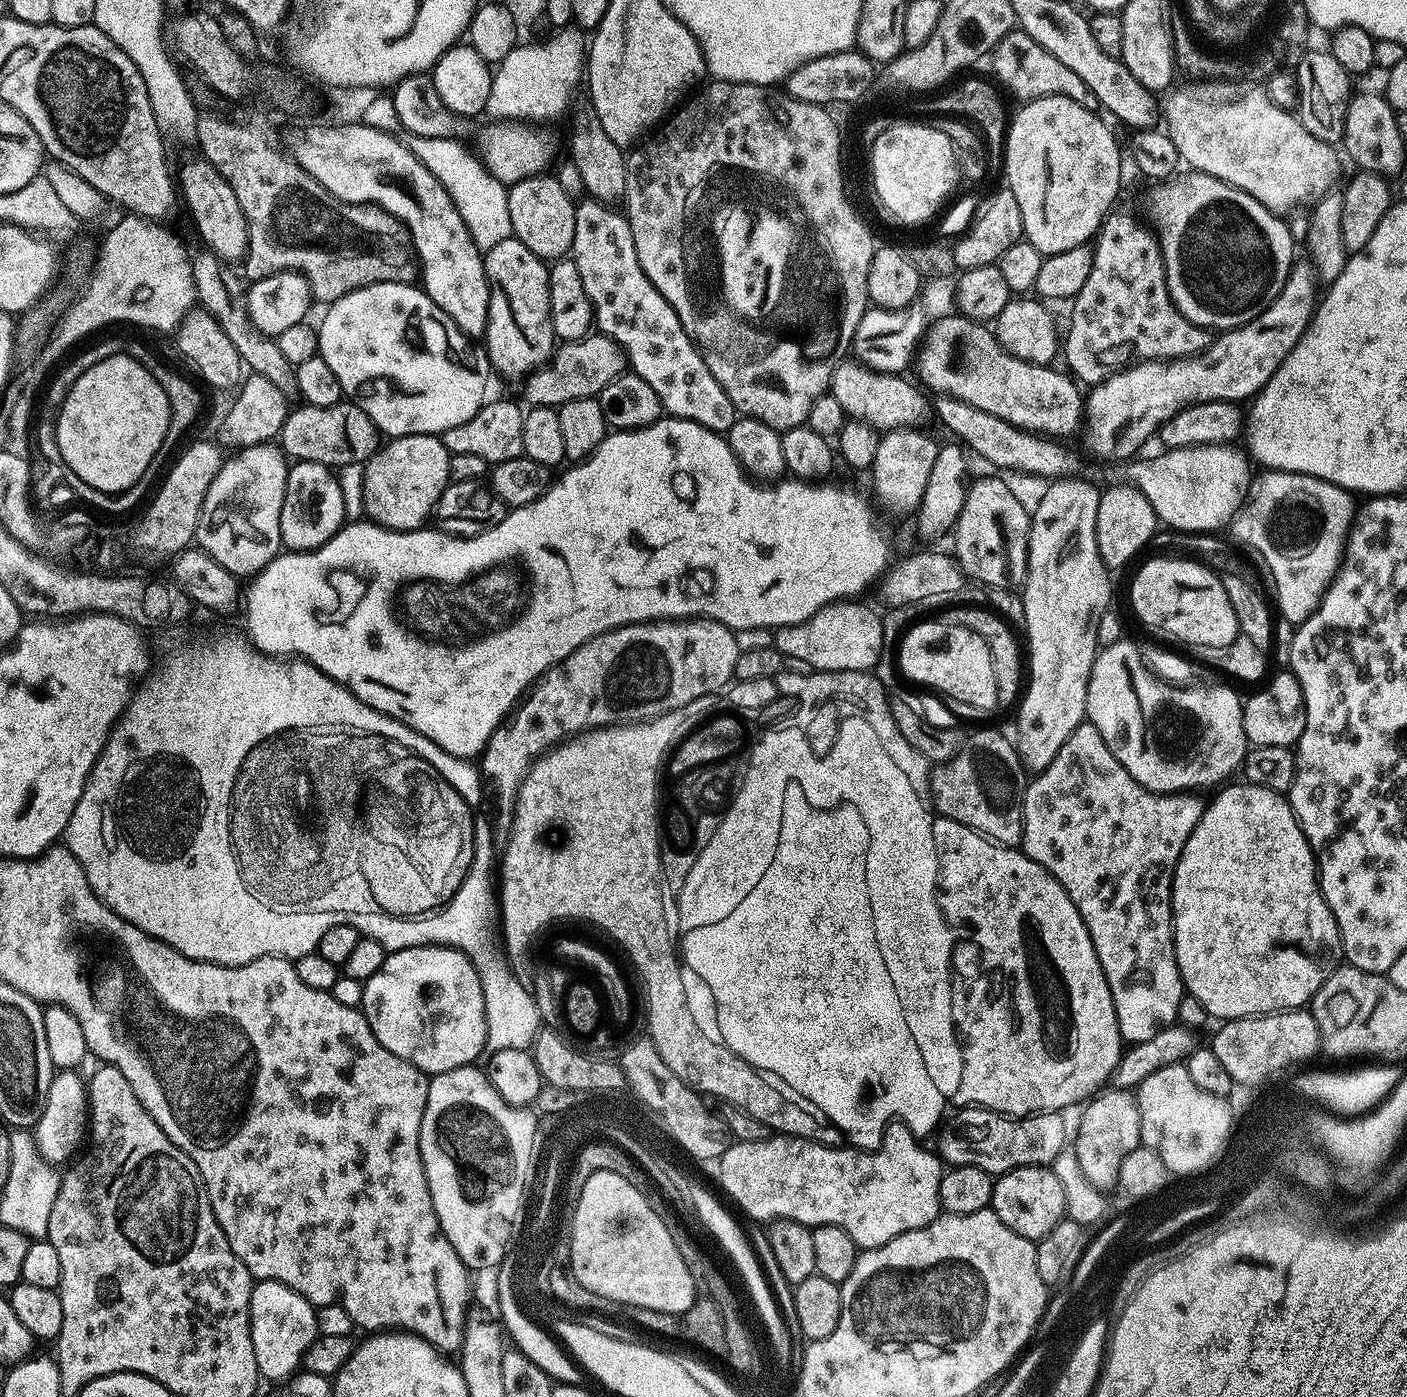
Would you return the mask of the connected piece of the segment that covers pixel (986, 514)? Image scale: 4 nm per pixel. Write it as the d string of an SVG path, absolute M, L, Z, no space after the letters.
M984 476L981 480L976 480L967 485L967 503L956 520L954 534L956 534L956 550L954 556L963 565L965 573L976 580L981 580L982 585L987 587L1002 587L1009 589L1019 589L1025 583L1028 575L1028 537L1004 536L1000 528L996 528L996 516L992 512L1016 512L1020 504L1016 501L1016 496L1012 492L1003 492L1004 484L1000 480L995 480L992 476Z

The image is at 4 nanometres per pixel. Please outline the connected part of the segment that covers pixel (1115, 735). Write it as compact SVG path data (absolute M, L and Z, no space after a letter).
M1120 639L1096 653L1086 690L1084 714L1087 723L1093 724L1098 734L1102 734L1114 758L1118 758L1118 762L1122 762L1130 775L1149 792L1192 794L1200 790L1196 788L1215 789L1223 785L1229 779L1227 776L1243 765L1250 747L1242 726L1242 696L1232 688L1194 688L1165 683L1143 664L1140 648L1128 640Z

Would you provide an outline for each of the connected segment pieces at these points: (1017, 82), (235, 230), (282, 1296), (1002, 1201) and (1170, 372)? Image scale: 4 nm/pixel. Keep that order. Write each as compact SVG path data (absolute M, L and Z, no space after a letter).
M1023 30L1007 32L996 43L996 47L992 49L990 53L991 60L992 72L996 75L994 77L995 83L1005 93L1008 91L1016 99L1016 102L1037 100L1043 96L1061 96L1078 102L1078 106L1082 106L1091 112L1096 112L1101 107L1098 98L1091 93L1090 88L1086 86L1086 82L1074 74L1069 66L1060 62L1049 50L1043 49L1038 42L1030 38L1029 34Z
M197 158L181 166L180 176L178 172L178 188L182 193L183 203L184 200L188 203L188 212L196 223L197 232L204 239L203 245L222 262L243 261L248 255L247 220L226 178L222 178L222 174L218 174L218 170L214 170L214 166L207 160Z
M262 1280L253 1287L248 1307L248 1325L252 1327L254 1358L265 1381L287 1381L301 1367L305 1352L318 1335L316 1315L317 1309L306 1298L277 1280Z
M1031 1164L1021 1168L1011 1168L992 1186L991 1211L996 1212L998 1218L1002 1218L1002 1222L1010 1226L1010 1230L1022 1234L1033 1242L1041 1241L1060 1225L1066 1216L1066 1206L1066 1194L1063 1193L1062 1183L1048 1166Z
M1297 259L1293 263L1290 274L1274 302L1258 314L1258 318L1251 320L1249 324L1244 324L1240 328L1227 329L1223 334L1209 345L1207 351L1202 354L1202 358L1190 358L1173 362L1140 362L1127 367L1125 370L1115 371L1109 375L1103 383L1095 385L1091 389L1092 393L1087 393L1086 406L1088 409L1089 421L1092 420L1092 432L1096 435L1096 448L1104 455L1104 458L1111 458L1113 461L1127 461L1135 457L1136 452L1148 439L1155 437L1157 432L1168 419L1174 418L1182 410L1192 407L1198 403L1214 402L1215 400L1225 400L1231 402L1247 401L1255 397L1261 388L1266 386L1266 382L1282 366L1286 354L1294 350L1298 338L1308 329L1308 324L1312 321L1312 316L1316 312L1318 303L1318 292L1316 296L1316 286L1318 287L1318 277L1316 267L1311 259Z

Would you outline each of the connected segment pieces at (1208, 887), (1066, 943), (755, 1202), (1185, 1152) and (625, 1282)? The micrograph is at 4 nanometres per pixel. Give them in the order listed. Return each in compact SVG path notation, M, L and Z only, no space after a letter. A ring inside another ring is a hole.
M1239 783L1221 787L1215 793L1217 796L1213 798L1212 804L1210 800L1205 807L1198 826L1194 826L1190 838L1184 843L1172 879L1172 936L1176 939L1176 961L1180 967L1180 976L1184 980L1187 995L1196 998L1207 1015L1212 1018L1217 1016L1217 1021L1220 1022L1237 1020L1243 1016L1263 1016L1270 1012L1303 1009L1316 995L1316 991L1328 981L1330 974L1342 964L1340 930L1334 914L1328 911L1327 901L1320 893L1319 879L1314 878L1313 850L1292 813L1289 797L1274 790L1266 790L1262 786Z
M948 823L948 834L954 832L952 834L954 840L962 840L962 844L948 842L948 846L954 848L956 854L960 848L960 856L954 858L962 858L962 862L946 862L946 870L950 870L950 872L954 870L954 876L947 874L948 878L946 878L944 875L946 890L944 908L948 908L948 916L952 916L952 920L956 920L956 924L960 924L960 932L964 932L964 936L972 936L972 944L968 944L968 948L972 948L972 952L968 952L968 948L964 948L964 952L960 952L960 956L956 956L956 964L960 964L960 972L964 972L964 976L968 976L968 980L964 980L964 992L960 992L960 996L956 996L956 1000L960 1000L960 1016L956 1016L956 1020L960 1020L960 1028L964 1028L964 1032L968 1032L968 1036L972 1036L972 1052L968 1052L968 1072L963 1072L964 1088L960 1088L960 1096L951 1097L951 1103L966 1100L970 1106L988 1108L992 1112L999 1112L1001 1116L1013 1118L1031 1116L1037 1112L1060 1112L1065 1110L1064 1108L1070 1107L1071 1104L1083 1105L1104 1086L1103 1083L1106 1084L1111 1079L1122 1055L1120 1027L1110 994L1110 986L1106 982L1102 967L1096 963L1093 949L1089 947L1090 934L1086 930L1074 902L1070 902L1066 890L1042 865L1031 860L1019 847L997 844L995 840L981 836L973 828L966 826L960 828L961 824ZM968 964L972 964L972 968L980 968L980 972L984 972L984 976L976 976L976 972L968 972Z
M893 1122L888 1125L887 1132L884 1133L884 1143L875 1150L865 1150L855 1146L829 1146L823 1142L817 1142L812 1138L803 1136L786 1136L783 1134L772 1134L769 1140L744 1140L741 1144L729 1143L728 1149L720 1155L718 1167L720 1167L720 1184L724 1187L724 1192L745 1212L748 1216L753 1216L756 1220L771 1222L773 1220L794 1220L799 1224L815 1226L817 1224L833 1224L839 1228L844 1228L846 1234L855 1242L857 1249L867 1250L877 1248L910 1230L924 1228L930 1222L934 1222L937 1216L941 1215L940 1206L940 1177L942 1175L942 1160L935 1151L927 1152L923 1148L921 1141L912 1135L912 1132L904 1123Z
M1183 1063L1167 1065L1146 1077L1139 1084L1136 1100L1141 1116L1140 1143L1143 1147L1154 1150L1158 1158L1166 1162L1173 1177L1192 1176L1203 1168L1211 1169L1215 1162L1216 1148L1226 1146L1230 1142L1231 1136L1228 1135L1232 1132L1232 1108L1227 1104L1229 1101L1223 1096L1215 1096L1202 1090L1201 1086L1193 1081Z
M606 1171L592 1173L579 1192L569 1258L572 1273L582 1286L605 1298L648 1307L650 1310L682 1313L695 1303L698 1297L697 1281L687 1268L687 1260L679 1253L675 1238L664 1225L664 1218L651 1209L647 1195L634 1190L633 1183L621 1174Z

